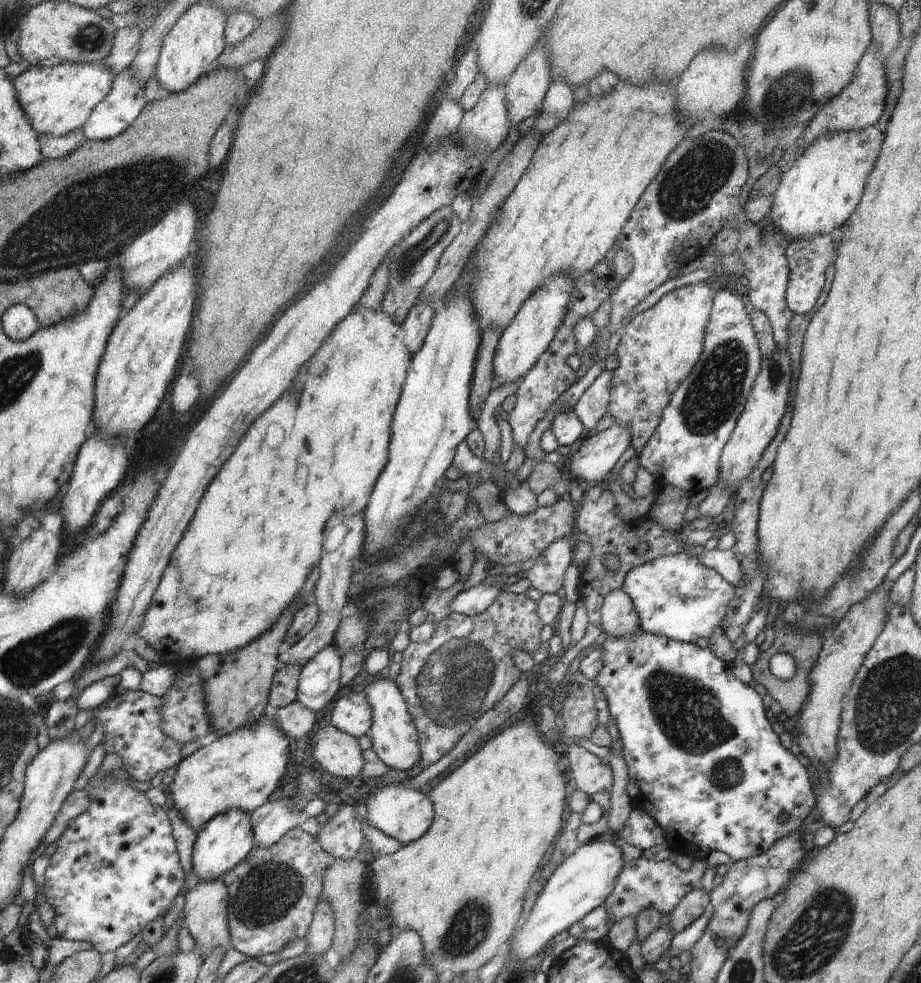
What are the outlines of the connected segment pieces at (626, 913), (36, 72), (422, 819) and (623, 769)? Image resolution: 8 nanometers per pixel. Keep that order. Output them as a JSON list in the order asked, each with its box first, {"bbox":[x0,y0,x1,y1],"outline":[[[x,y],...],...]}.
[{"bbox":[603,856,708,922],"outline":[[[644,856],[627,862],[617,878],[615,890],[603,904],[614,922],[620,922],[622,918],[637,918],[645,909],[653,907],[662,916],[670,916],[671,912],[680,904],[680,901],[691,890],[700,889],[702,876],[708,868],[706,859],[696,860],[689,871],[680,869],[674,859],[656,861]]]},{"bbox":[13,61,115,137],"outline":[[[102,61],[68,63],[53,67],[30,65],[13,79],[18,104],[30,126],[41,134],[63,137],[80,130],[95,106],[111,91],[115,74]]]},{"bbox":[365,782,435,846],"outline":[[[405,782],[390,784],[377,790],[365,806],[368,809],[366,820],[386,836],[396,838],[403,846],[422,838],[428,832],[435,813],[429,795],[406,787]]]},{"bbox":[607,737,633,831],"outline":[[[619,737],[615,747],[615,754],[608,760],[612,769],[612,788],[610,788],[610,807],[607,826],[613,831],[619,831],[628,820],[633,809],[630,796],[627,791],[629,782],[628,766],[620,755],[622,740]]]}]

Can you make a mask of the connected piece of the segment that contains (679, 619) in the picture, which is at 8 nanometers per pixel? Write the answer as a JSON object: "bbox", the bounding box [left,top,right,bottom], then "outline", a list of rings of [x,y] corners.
{"bbox":[621,548,736,643],"outline":[[[692,548],[631,568],[621,589],[632,599],[642,629],[685,643],[709,638],[715,628],[722,627],[729,602],[736,596],[735,582],[701,565]]]}

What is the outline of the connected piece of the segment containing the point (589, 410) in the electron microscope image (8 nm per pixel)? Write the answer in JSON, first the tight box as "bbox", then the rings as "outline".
{"bbox":[573,372,610,430],"outline":[[[602,372],[584,391],[573,411],[586,430],[594,430],[598,421],[606,414],[610,400],[609,372]]]}

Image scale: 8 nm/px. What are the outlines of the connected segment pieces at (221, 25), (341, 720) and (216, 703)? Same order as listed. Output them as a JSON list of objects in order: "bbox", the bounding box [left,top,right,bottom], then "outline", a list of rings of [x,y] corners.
[{"bbox":[155,3,228,94],"outline":[[[196,3],[178,19],[163,38],[159,59],[155,66],[158,84],[166,94],[187,91],[204,76],[212,61],[225,51],[225,26],[228,14],[214,5]]]},{"bbox":[331,691,372,739],"outline":[[[352,691],[349,695],[336,700],[332,714],[331,724],[357,739],[363,734],[368,735],[372,726],[372,709],[366,695]]]},{"bbox":[193,594,306,736],"outline":[[[299,594],[291,603],[291,606],[283,612],[281,617],[272,625],[269,631],[261,634],[254,642],[247,647],[238,649],[230,654],[225,655],[208,655],[193,662],[193,665],[199,670],[203,684],[203,697],[205,698],[205,713],[211,724],[211,732],[216,732],[216,736],[224,736],[242,727],[248,727],[256,723],[265,714],[265,706],[269,704],[268,695],[271,691],[271,682],[276,669],[280,666],[278,660],[279,644],[284,640],[289,624],[293,616],[300,607],[304,606],[306,601],[299,598]]]}]

